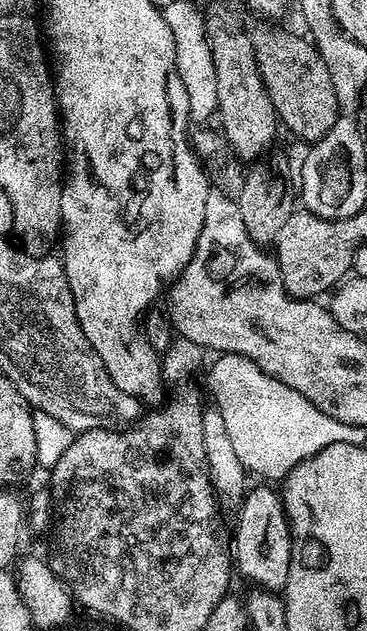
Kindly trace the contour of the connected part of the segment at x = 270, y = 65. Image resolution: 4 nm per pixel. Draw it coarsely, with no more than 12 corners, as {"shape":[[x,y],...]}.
{"shape":[[272,21],[250,34],[276,118],[301,144],[341,114],[311,38]]}

